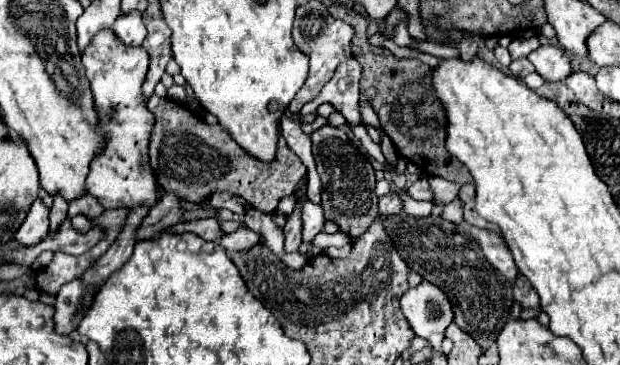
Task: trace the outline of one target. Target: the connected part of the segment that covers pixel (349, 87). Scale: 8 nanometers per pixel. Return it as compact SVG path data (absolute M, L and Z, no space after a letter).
M355 58L343 62L341 66L337 66L337 74L333 74L333 78L323 86L321 94L315 100L311 100L309 104L303 106L301 114L303 116L313 114L319 104L329 102L337 110L343 112L349 126L363 124L361 114L359 114L359 104L357 104L357 100L359 100L359 80L361 80L361 64Z

